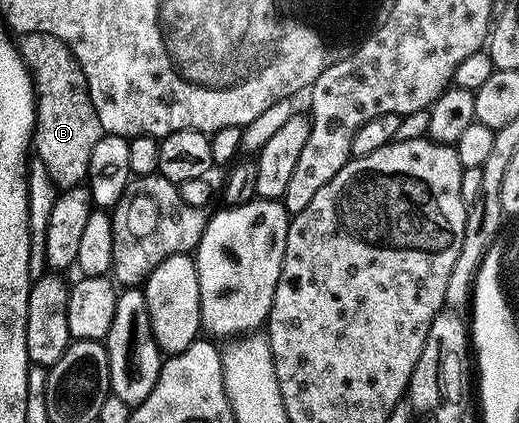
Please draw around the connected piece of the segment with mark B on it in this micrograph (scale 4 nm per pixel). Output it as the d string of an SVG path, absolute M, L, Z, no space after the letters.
M36 33L24 44L22 62L34 81L36 96L36 122L32 140L36 159L38 155L58 189L85 184L90 173L92 149L96 149L96 141L100 141L104 134L94 112L90 93L82 88L82 83L78 83L78 71L74 71L74 63L70 63L69 55L63 51L62 45Z

